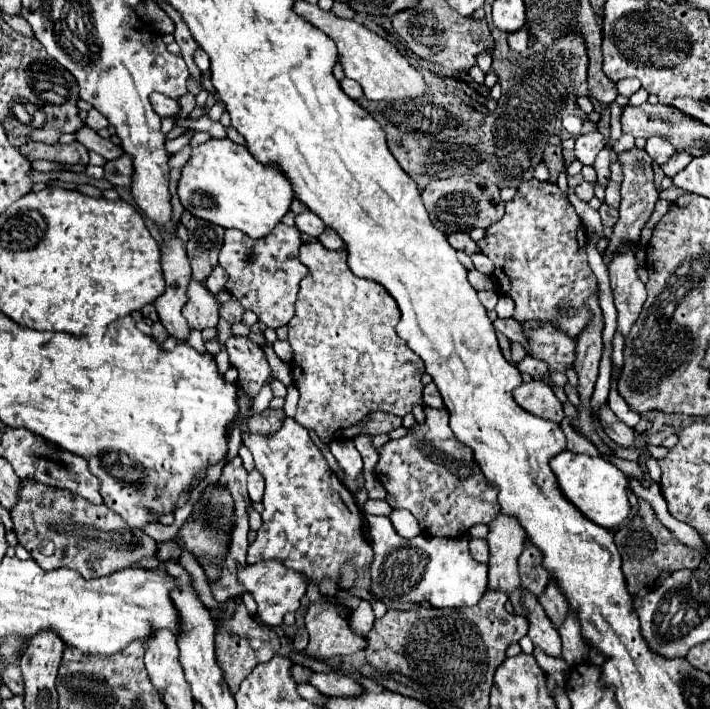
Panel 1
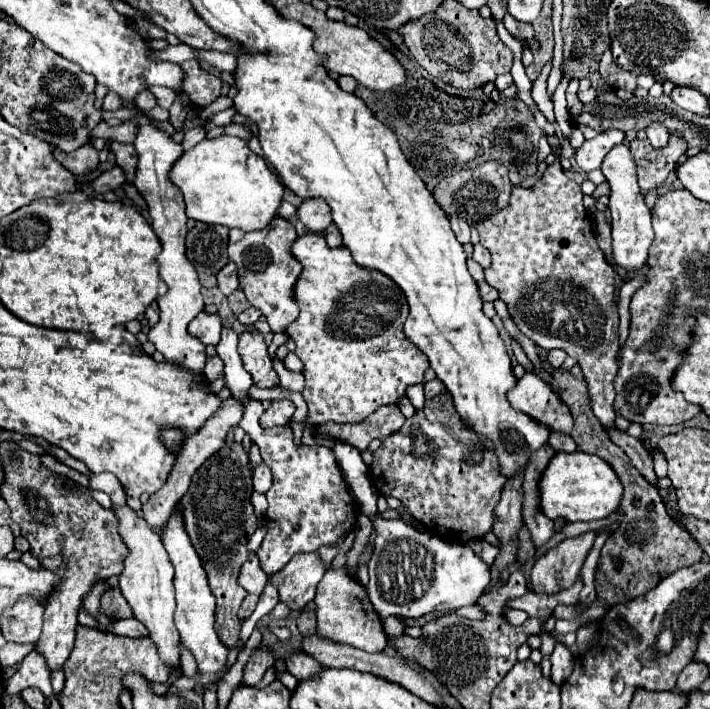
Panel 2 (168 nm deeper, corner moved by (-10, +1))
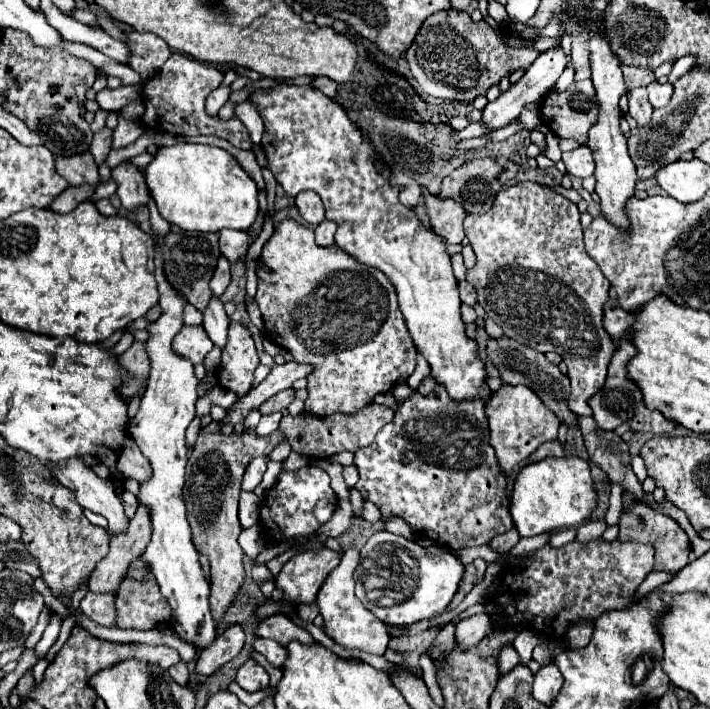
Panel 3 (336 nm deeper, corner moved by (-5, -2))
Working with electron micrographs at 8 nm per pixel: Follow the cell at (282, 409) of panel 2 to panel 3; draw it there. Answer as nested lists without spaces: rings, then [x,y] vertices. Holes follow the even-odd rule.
[[[284,389],[284,391],[276,393],[274,397],[270,397],[268,401],[264,401],[258,411],[260,411],[262,415],[274,413],[274,411],[282,411],[282,409],[286,409],[292,401],[294,401],[294,389]]]

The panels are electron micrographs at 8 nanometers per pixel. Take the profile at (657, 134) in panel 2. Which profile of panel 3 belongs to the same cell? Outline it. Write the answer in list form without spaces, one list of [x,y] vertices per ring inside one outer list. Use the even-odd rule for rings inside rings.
[[[646,87],[628,89],[626,95],[628,95],[628,113],[638,121],[640,127],[646,127],[646,123],[650,123],[650,115],[652,115]]]

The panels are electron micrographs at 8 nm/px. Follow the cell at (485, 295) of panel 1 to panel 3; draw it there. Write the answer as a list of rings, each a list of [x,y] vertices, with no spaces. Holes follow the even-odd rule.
[[[460,281],[460,283],[458,283],[458,291],[460,291],[462,303],[466,303],[466,305],[476,305],[476,291],[474,291],[474,287],[470,287],[470,283]]]

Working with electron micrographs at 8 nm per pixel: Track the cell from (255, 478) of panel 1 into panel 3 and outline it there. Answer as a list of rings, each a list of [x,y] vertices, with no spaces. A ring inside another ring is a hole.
[[[254,457],[250,461],[250,465],[246,467],[246,473],[244,473],[244,479],[242,479],[242,489],[252,491],[262,481],[264,471],[266,471],[266,459],[264,457]]]

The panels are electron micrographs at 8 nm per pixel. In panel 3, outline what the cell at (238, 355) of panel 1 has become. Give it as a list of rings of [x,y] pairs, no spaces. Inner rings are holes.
[[[232,321],[228,327],[228,341],[222,349],[222,363],[216,371],[218,385],[232,389],[236,395],[246,395],[258,365],[260,361],[250,331],[244,323]]]

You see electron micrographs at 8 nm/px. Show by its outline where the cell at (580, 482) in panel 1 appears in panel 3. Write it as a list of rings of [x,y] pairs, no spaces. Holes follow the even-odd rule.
[[[548,457],[524,465],[516,475],[508,509],[520,537],[534,537],[586,523],[596,509],[596,491],[592,487],[588,463],[580,457]]]

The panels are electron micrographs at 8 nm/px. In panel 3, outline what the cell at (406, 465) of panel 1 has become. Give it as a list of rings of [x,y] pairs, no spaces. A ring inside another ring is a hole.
[[[440,383],[430,395],[414,393],[396,409],[392,423],[382,427],[374,443],[354,453],[354,465],[360,473],[356,489],[364,499],[378,505],[384,521],[390,517],[402,517],[416,533],[426,535],[436,545],[452,549],[488,545],[496,535],[512,529],[512,519],[508,513],[508,483],[496,461],[494,449],[490,447],[488,419],[480,399],[456,401]]]

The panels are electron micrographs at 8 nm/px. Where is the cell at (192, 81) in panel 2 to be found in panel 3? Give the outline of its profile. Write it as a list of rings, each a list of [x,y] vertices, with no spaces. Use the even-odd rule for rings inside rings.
[[[174,51],[164,67],[142,85],[142,101],[146,107],[144,115],[140,117],[142,127],[150,131],[166,131],[172,135],[216,135],[238,149],[252,149],[248,129],[238,117],[224,121],[220,117],[208,115],[204,109],[206,97],[216,87],[220,87],[222,77],[222,71],[216,67],[206,67],[196,59]]]

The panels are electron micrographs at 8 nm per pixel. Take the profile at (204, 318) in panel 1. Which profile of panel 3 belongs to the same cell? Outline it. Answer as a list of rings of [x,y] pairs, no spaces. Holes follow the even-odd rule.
[[[194,325],[194,327],[182,327],[180,333],[174,337],[172,341],[172,349],[176,355],[190,359],[194,365],[202,363],[206,353],[212,349],[214,345],[210,343],[208,335],[202,331],[202,325]]]

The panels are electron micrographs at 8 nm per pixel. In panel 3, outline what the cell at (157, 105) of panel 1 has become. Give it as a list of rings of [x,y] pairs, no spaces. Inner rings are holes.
[[[140,85],[134,87],[118,87],[118,89],[102,89],[96,93],[96,103],[104,111],[120,111],[128,101],[140,97]]]

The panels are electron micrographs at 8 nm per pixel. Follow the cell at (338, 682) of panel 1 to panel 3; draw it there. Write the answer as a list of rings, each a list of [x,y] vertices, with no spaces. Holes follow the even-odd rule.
[[[258,637],[258,639],[254,639],[252,647],[254,647],[254,651],[258,651],[260,655],[264,655],[274,667],[282,667],[282,663],[286,661],[286,649],[284,649],[280,643],[272,641],[272,639],[262,639],[262,637]]]

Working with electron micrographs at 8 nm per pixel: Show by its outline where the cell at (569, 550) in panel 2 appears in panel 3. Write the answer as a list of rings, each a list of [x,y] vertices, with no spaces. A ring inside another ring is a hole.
[[[600,519],[600,521],[588,521],[588,523],[584,523],[584,525],[578,527],[578,537],[576,537],[576,541],[588,543],[590,539],[598,539],[598,537],[602,537],[602,533],[604,533],[606,527],[608,527],[608,525],[606,525],[604,519]]]

